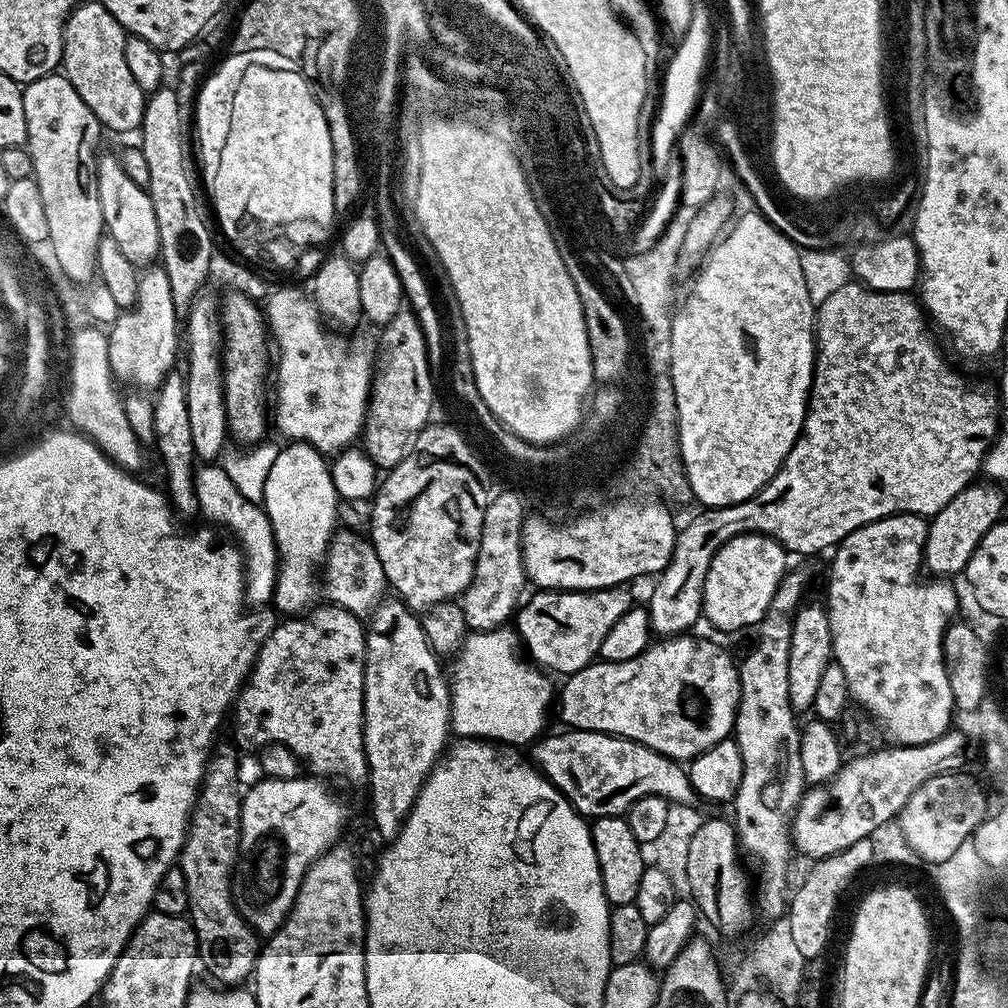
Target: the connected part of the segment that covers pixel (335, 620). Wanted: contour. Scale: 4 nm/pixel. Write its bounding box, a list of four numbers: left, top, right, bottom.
[234,602,368,784]

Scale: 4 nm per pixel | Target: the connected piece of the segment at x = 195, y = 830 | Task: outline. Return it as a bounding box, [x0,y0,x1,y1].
[178,743,260,987]

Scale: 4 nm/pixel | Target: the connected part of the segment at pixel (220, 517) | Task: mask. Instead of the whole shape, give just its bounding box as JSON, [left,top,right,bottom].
[195,462,278,605]

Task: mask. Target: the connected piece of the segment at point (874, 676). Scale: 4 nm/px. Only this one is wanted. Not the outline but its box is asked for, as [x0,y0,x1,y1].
[828,516,960,746]

